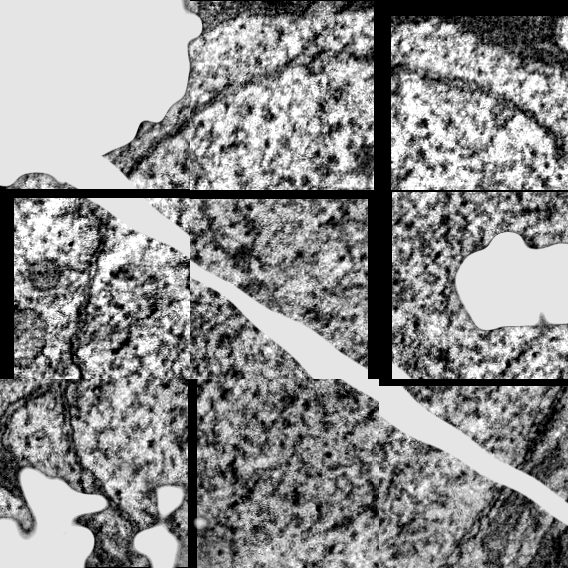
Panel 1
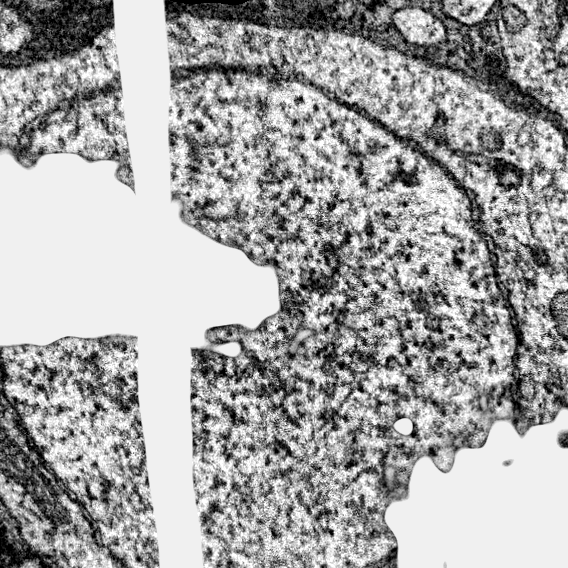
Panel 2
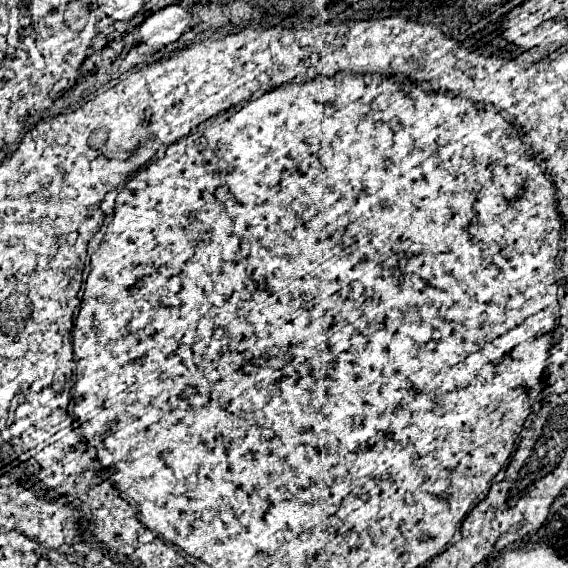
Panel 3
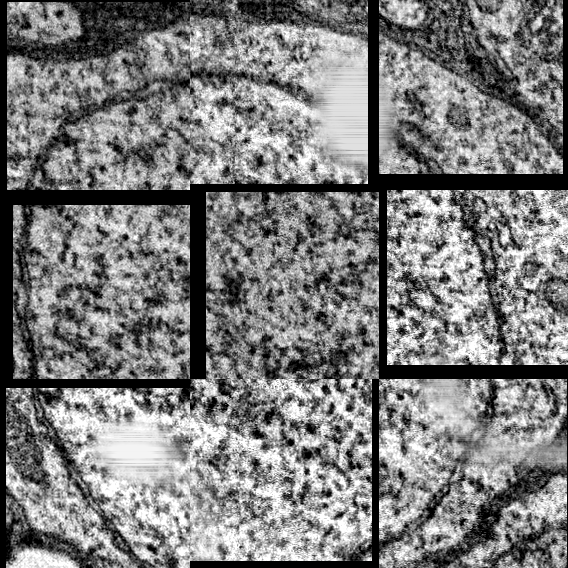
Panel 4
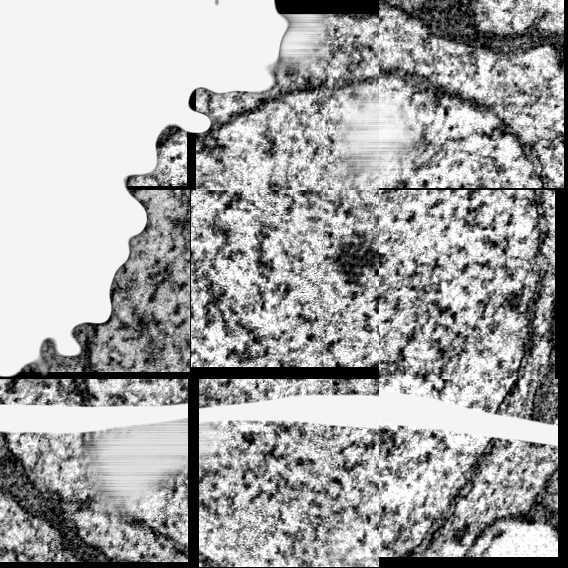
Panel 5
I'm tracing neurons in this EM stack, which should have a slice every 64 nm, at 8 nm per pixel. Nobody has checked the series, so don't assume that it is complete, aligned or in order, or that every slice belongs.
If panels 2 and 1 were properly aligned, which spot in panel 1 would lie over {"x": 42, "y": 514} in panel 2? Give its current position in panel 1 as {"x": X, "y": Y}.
{"x": 513, "y": 527}

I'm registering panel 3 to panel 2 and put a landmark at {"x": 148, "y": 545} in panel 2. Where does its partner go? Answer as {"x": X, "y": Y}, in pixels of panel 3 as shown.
{"x": 402, "y": 543}

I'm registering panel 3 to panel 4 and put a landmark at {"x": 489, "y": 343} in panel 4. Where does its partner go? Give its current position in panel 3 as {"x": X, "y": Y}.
{"x": 86, "y": 357}

